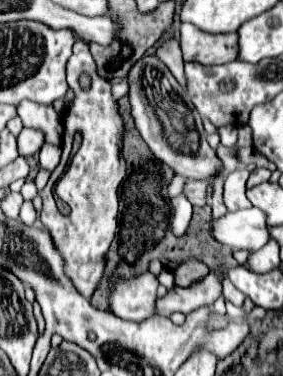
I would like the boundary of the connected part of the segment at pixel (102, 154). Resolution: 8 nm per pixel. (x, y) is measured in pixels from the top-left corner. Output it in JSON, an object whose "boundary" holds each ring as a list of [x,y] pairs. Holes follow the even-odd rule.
{"boundary":[[[77,39],[77,43],[73,45],[73,53],[71,53],[71,57],[69,57],[69,61],[67,61],[67,83],[69,83],[69,87],[75,91],[75,99],[73,99],[73,105],[65,111],[65,115],[63,115],[63,125],[65,125],[65,135],[63,135],[63,165],[65,165],[65,169],[67,169],[67,163],[69,163],[69,153],[71,153],[71,143],[73,143],[73,135],[75,135],[75,131],[81,131],[82,141],[79,148],[79,151],[73,155],[73,159],[71,159],[71,163],[69,163],[69,169],[61,175],[61,181],[55,181],[55,171],[51,173],[51,177],[49,177],[49,183],[47,183],[47,187],[39,193],[41,195],[41,199],[43,199],[43,211],[39,213],[39,221],[43,223],[43,227],[49,231],[49,235],[53,237],[53,245],[57,245],[57,251],[61,253],[61,257],[65,257],[65,275],[69,277],[69,281],[73,281],[73,287],[85,297],[85,299],[89,299],[91,295],[93,295],[93,291],[95,291],[95,287],[97,287],[97,283],[99,283],[99,279],[103,277],[103,273],[105,273],[105,253],[107,253],[107,249],[109,249],[109,245],[111,245],[111,241],[113,241],[113,237],[115,237],[115,231],[117,231],[117,207],[119,207],[119,191],[121,191],[121,185],[123,185],[123,181],[125,181],[125,177],[127,177],[127,163],[121,163],[119,161],[119,153],[121,153],[121,137],[123,137],[123,121],[121,121],[121,117],[119,117],[119,111],[117,111],[117,101],[111,97],[111,83],[107,81],[107,79],[103,79],[103,77],[99,77],[97,75],[97,71],[95,71],[95,61],[93,61],[93,57],[91,57],[91,53],[89,53],[89,45],[85,43],[85,41],[81,41],[81,39]],[[79,75],[89,75],[91,77],[91,87],[81,87],[79,85]],[[53,185],[55,185],[55,195],[61,199],[61,201],[65,201],[67,205],[69,205],[71,209],[71,213],[69,215],[61,215],[59,211],[57,211],[57,205],[55,205],[55,197],[53,197]]]}

